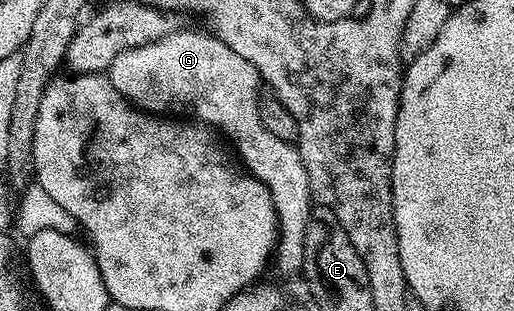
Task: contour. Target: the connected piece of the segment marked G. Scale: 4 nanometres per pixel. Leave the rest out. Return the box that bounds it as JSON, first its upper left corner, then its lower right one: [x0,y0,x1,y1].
[109,28,313,275]

